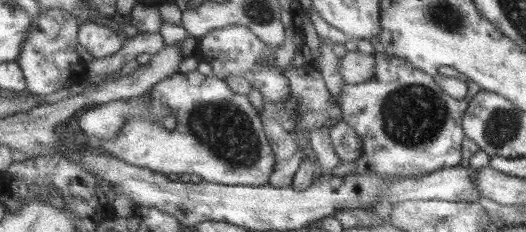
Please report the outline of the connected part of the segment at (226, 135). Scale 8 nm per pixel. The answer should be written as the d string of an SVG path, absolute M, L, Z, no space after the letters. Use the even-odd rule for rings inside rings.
M194 71L178 72L171 78L164 79L153 87L148 98L153 99L151 113L128 119L126 127L114 139L100 138L100 146L104 150L132 165L155 169L171 177L200 175L203 181L222 185L259 186L268 183L276 158L263 130L260 112L256 111L247 95L236 93L225 80L214 75L204 76ZM171 113L178 114L178 129L168 129L164 125L164 116L170 116Z

